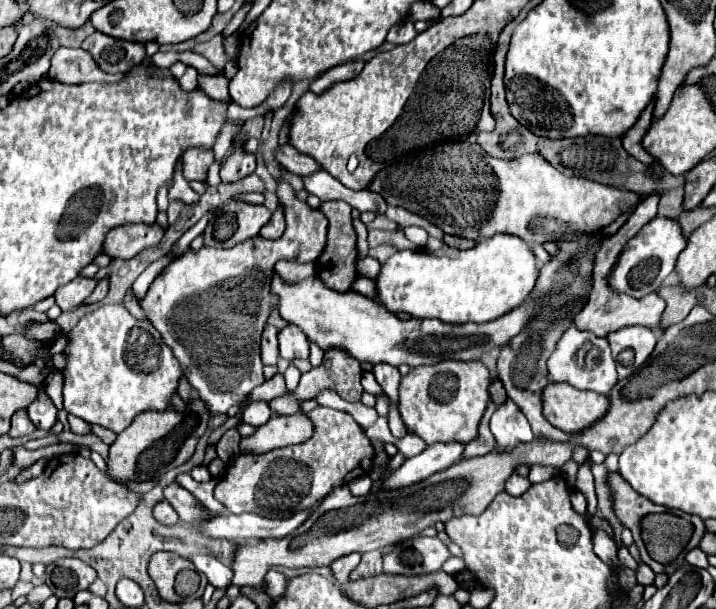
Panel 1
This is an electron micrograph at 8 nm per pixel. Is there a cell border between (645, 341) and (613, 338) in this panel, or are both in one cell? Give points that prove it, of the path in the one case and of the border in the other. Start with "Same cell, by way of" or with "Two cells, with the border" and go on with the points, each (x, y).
Same cell, by way of (630, 334)

